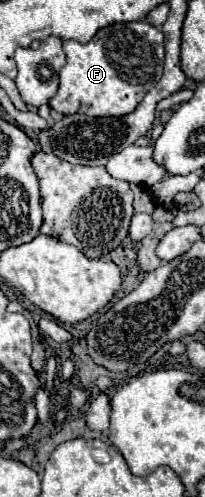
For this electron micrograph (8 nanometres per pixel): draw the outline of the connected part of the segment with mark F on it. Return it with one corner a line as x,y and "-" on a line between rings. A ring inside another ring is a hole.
138,20
126,24
112,24
98,30
96,40
80,44
64,40
66,64
60,70
60,86
50,100
50,108
62,114
86,116
124,116
130,114
150,88
162,78
164,66
164,36
160,28

